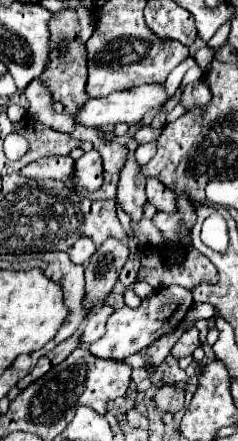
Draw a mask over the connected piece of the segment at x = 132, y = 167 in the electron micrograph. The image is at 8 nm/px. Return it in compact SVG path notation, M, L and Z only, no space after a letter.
M127 137L125 147L127 147L127 161L119 175L117 201L121 203L125 213L131 215L131 221L139 221L143 217L143 205L147 201L145 177L141 175L141 165L135 161L135 149L139 147L139 143L135 141L135 137Z

